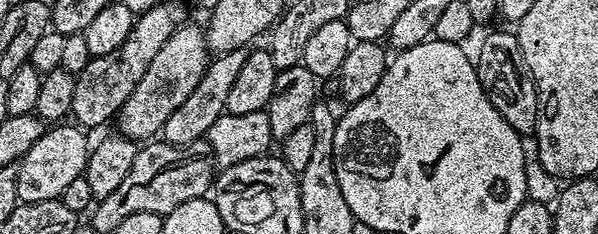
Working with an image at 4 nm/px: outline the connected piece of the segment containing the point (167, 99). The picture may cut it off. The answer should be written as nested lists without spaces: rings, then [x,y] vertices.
[[[191,22],[181,24],[178,30],[174,30],[174,34],[170,34],[170,38],[166,38],[166,46],[154,54],[154,62],[150,62],[146,74],[142,74],[142,82],[134,86],[134,94],[130,94],[130,98],[126,98],[120,107],[119,135],[137,142],[148,142],[163,133],[166,118],[170,118],[170,114],[174,114],[174,110],[178,110],[178,106],[190,98],[194,86],[202,82],[202,74],[208,68],[209,59],[204,28]]]

